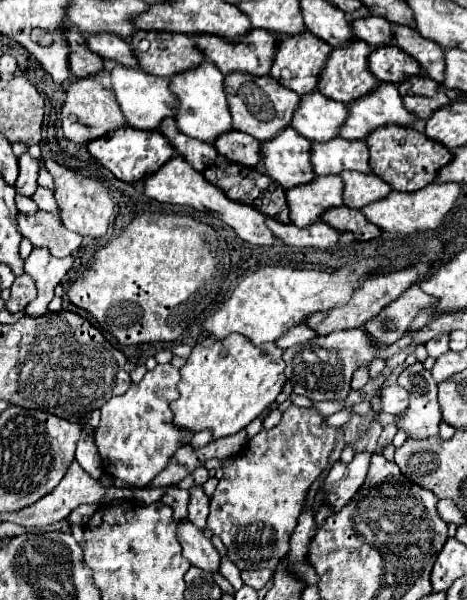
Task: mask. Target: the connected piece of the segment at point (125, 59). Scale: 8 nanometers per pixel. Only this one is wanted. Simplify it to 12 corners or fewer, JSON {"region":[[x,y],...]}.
{"region":[[113,33],[87,35],[91,51],[139,67],[131,43]]}

